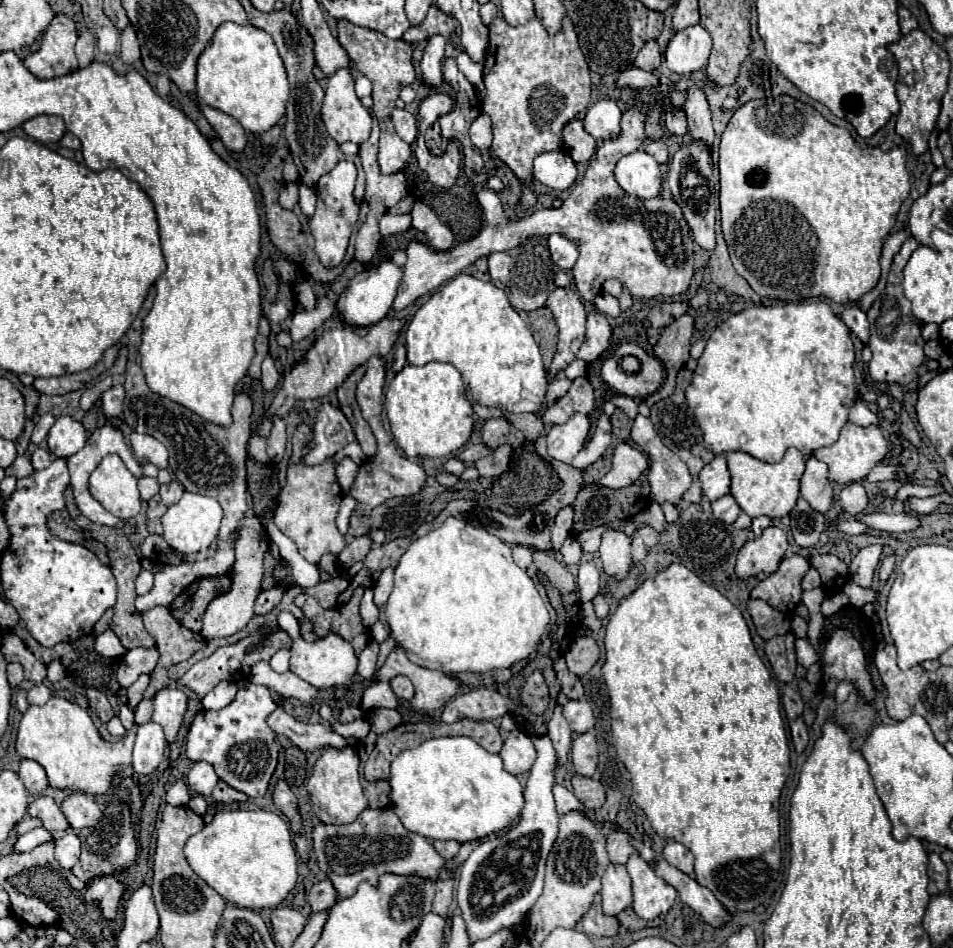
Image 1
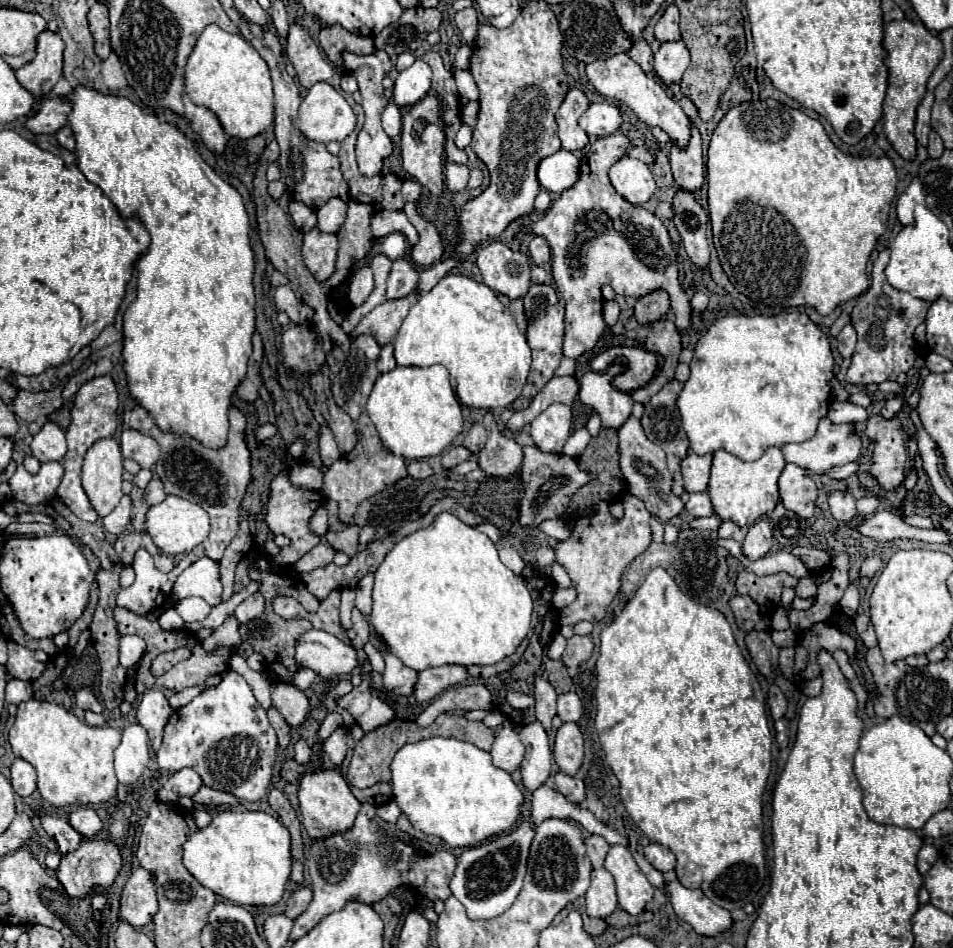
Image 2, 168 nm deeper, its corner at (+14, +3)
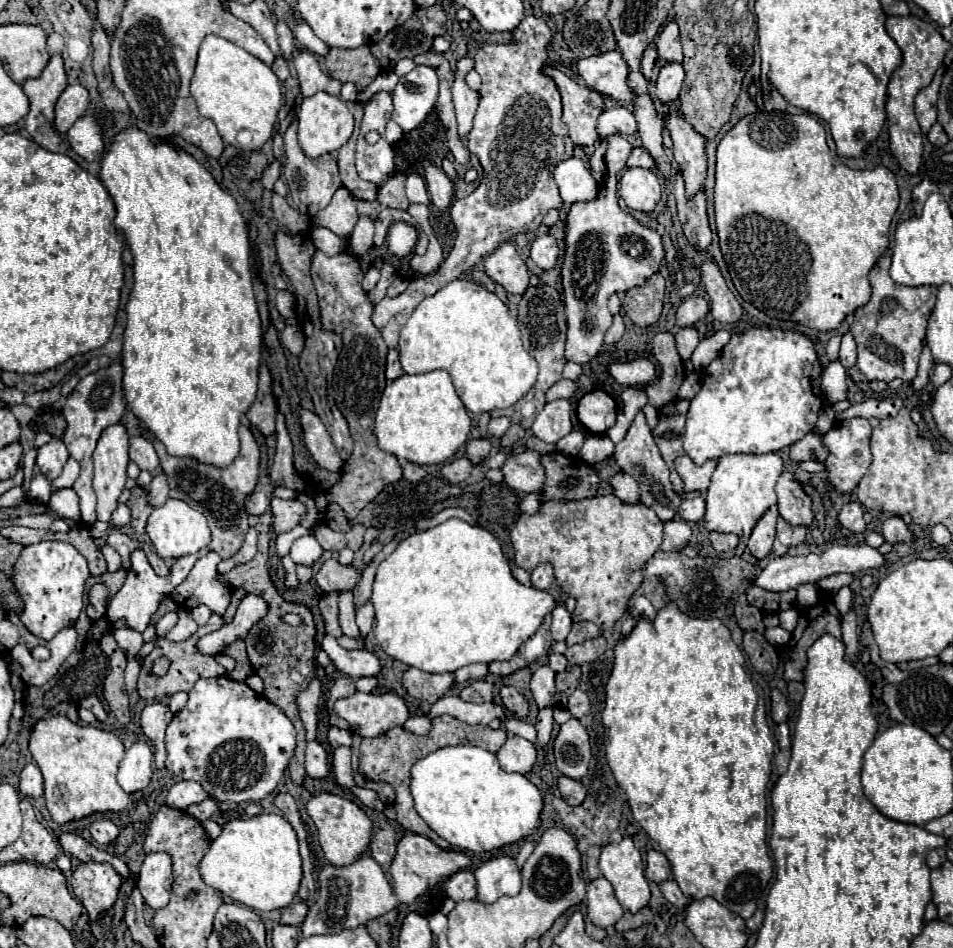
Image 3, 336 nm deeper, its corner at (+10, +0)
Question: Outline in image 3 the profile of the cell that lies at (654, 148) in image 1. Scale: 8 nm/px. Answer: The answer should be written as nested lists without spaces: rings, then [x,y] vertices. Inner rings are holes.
[[[633,148],[629,160],[627,160],[627,168],[635,168],[635,166],[641,166],[641,168],[655,168],[655,162],[653,158],[649,156],[647,150],[643,148]]]

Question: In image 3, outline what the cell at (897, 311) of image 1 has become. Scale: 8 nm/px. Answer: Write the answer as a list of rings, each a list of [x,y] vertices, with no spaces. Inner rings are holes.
[[[881,256],[877,260],[873,270],[869,272],[871,300],[853,314],[851,334],[855,336],[859,356],[855,366],[849,368],[849,376],[855,382],[891,382],[895,378],[911,382],[917,374],[917,360],[925,342],[925,328],[935,306],[937,286],[911,288],[895,284],[889,276],[889,266],[889,256]]]

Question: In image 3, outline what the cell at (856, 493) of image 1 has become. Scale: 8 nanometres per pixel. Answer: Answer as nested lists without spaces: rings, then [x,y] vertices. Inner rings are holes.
[[[849,502],[839,512],[839,524],[851,532],[865,532],[867,524],[863,520],[863,506],[859,502]]]

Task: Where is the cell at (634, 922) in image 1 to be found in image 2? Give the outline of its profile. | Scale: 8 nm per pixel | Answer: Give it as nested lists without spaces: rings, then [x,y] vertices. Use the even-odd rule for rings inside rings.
[[[617,909],[617,911],[613,911],[613,915],[609,915],[605,921],[607,921],[607,925],[611,925],[611,927],[627,927],[627,925],[637,925],[637,923],[641,923],[641,921],[643,921],[643,915],[631,917],[631,915],[625,913],[623,909]]]

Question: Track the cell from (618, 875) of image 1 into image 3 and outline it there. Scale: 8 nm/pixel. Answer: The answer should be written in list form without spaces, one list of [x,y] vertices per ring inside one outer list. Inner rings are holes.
[[[605,878],[591,880],[587,886],[587,916],[595,926],[609,928],[621,916],[623,908],[613,894],[613,886]]]

